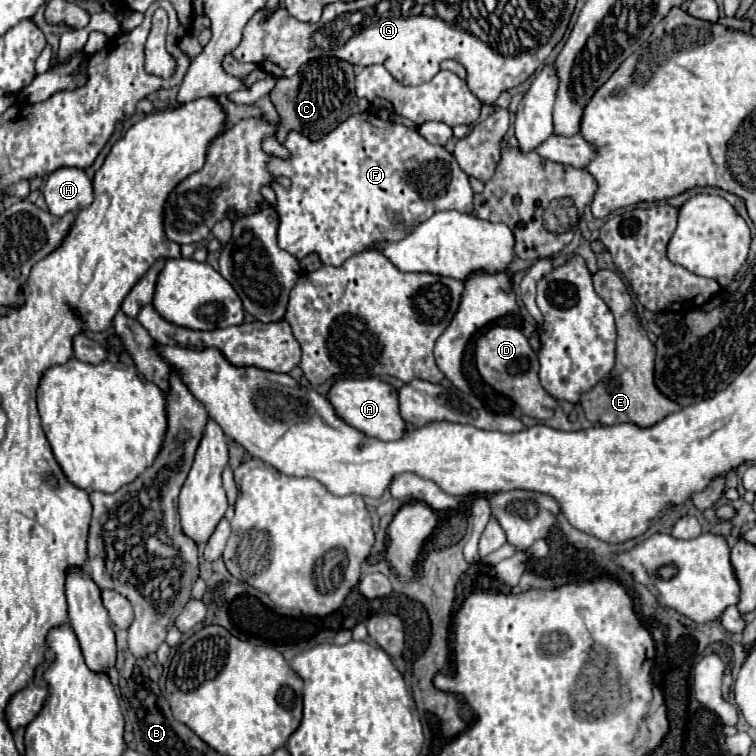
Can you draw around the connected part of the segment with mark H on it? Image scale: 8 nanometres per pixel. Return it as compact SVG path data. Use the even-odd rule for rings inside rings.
M62 167L46 179L44 201L48 211L56 217L68 211L80 211L94 201L92 181L82 169Z

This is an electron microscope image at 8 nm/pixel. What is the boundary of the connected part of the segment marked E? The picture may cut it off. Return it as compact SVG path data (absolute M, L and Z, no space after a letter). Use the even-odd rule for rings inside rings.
M598 271L592 279L594 279L596 293L604 299L604 303L614 313L616 329L618 329L618 347L616 347L616 365L610 371L610 375L606 375L606 379L598 381L590 391L582 395L580 405L584 409L584 415L588 421L600 425L634 423L642 429L652 427L654 423L662 421L666 415L674 411L680 411L682 407L678 407L678 403L674 403L672 399L666 399L666 395L662 395L658 387L654 387L656 347L648 339L646 331L642 329L630 293L622 283L622 279L614 271Z

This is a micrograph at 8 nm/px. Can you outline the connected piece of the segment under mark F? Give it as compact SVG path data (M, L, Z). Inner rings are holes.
M372 113L350 115L334 131L314 143L290 131L282 145L288 149L290 157L280 159L270 155L266 167L272 177L284 175L292 181L290 191L276 189L276 181L272 181L270 187L276 193L280 247L296 259L316 253L324 265L338 267L348 257L370 249L376 241L402 239L410 233L406 229L436 211L448 209L448 177L450 209L460 213L472 213L474 209L474 193L468 175L458 167L454 155L440 145L428 143L408 127L382 121ZM414 201L426 203L426 213L422 217L412 217L410 213L402 215L402 221L408 225L402 231L400 209L404 211L404 207Z

